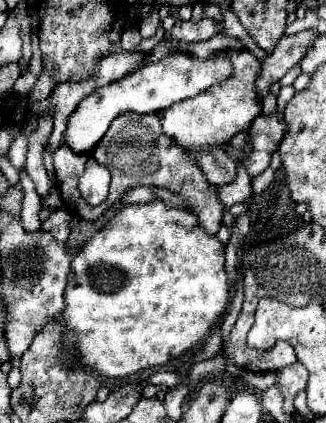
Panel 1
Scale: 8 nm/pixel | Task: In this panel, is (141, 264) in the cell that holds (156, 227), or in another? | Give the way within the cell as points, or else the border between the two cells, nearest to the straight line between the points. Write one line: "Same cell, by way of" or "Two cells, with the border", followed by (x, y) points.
Same cell, by way of (151, 247)

